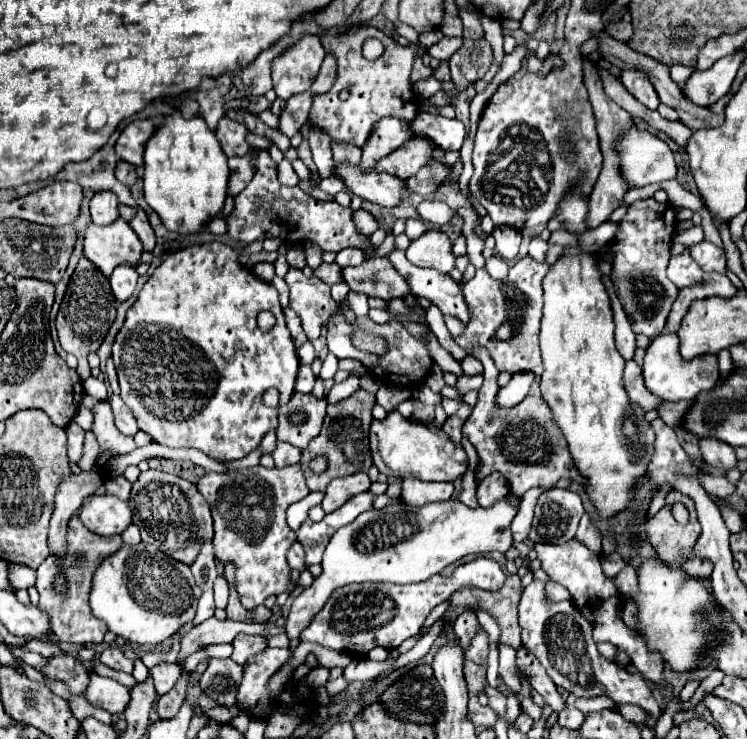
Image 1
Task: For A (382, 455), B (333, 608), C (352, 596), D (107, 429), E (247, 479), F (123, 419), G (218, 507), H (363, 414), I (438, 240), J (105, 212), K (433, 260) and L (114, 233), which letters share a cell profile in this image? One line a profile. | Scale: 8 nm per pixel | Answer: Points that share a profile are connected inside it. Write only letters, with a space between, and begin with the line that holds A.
A
B C
D
E G
F
H
I K
J
L

